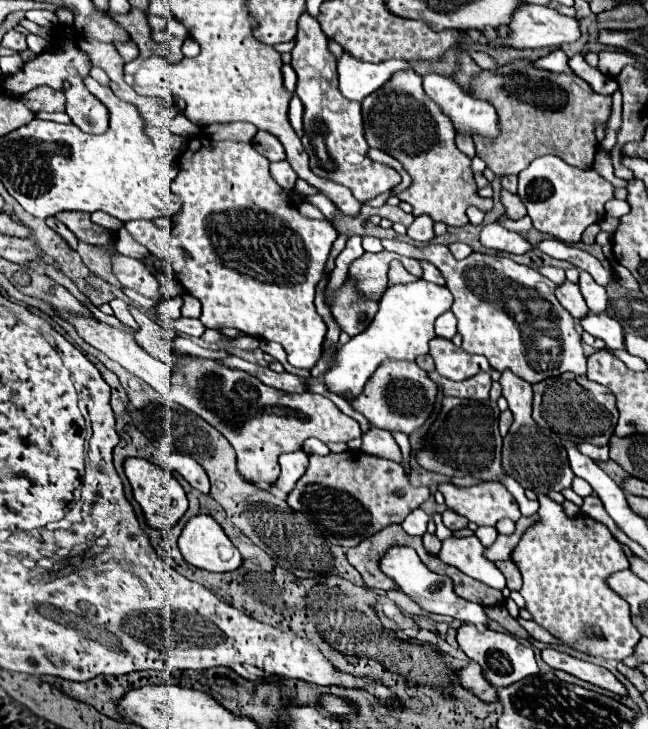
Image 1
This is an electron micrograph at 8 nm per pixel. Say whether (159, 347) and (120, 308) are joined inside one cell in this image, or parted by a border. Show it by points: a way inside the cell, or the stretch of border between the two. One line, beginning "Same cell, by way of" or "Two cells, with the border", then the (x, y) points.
Two cells, with the border (129, 303), (128, 307), (130, 313), (133, 315), (135, 322), (139, 324), (139, 330), (136, 331)

